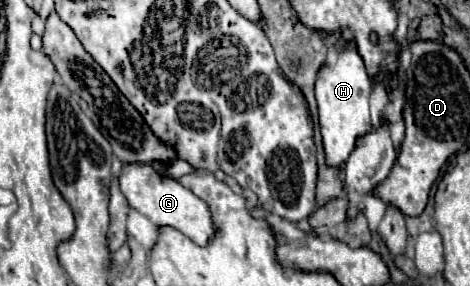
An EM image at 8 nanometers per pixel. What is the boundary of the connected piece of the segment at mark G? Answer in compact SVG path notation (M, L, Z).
M123 164L119 172L119 186L127 202L145 214L155 226L173 226L199 246L205 246L211 240L213 226L207 204L177 180L157 174L151 164Z

